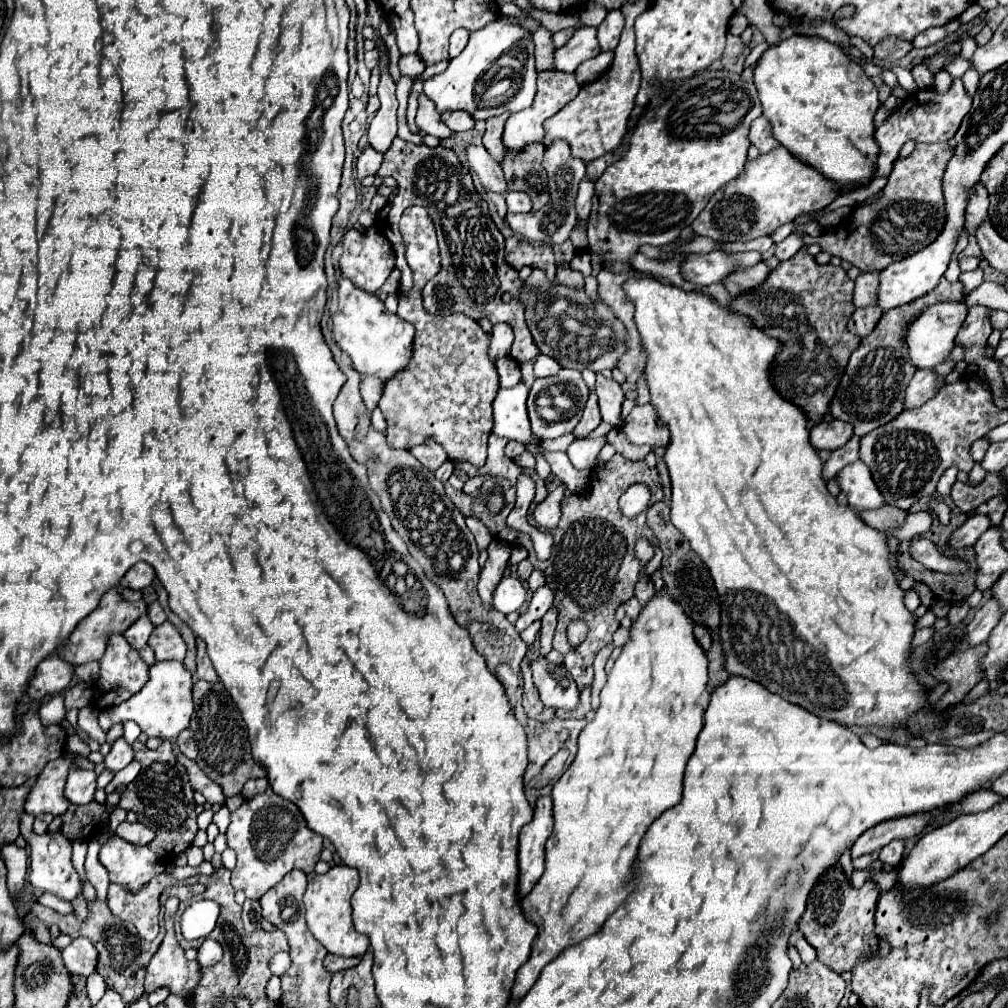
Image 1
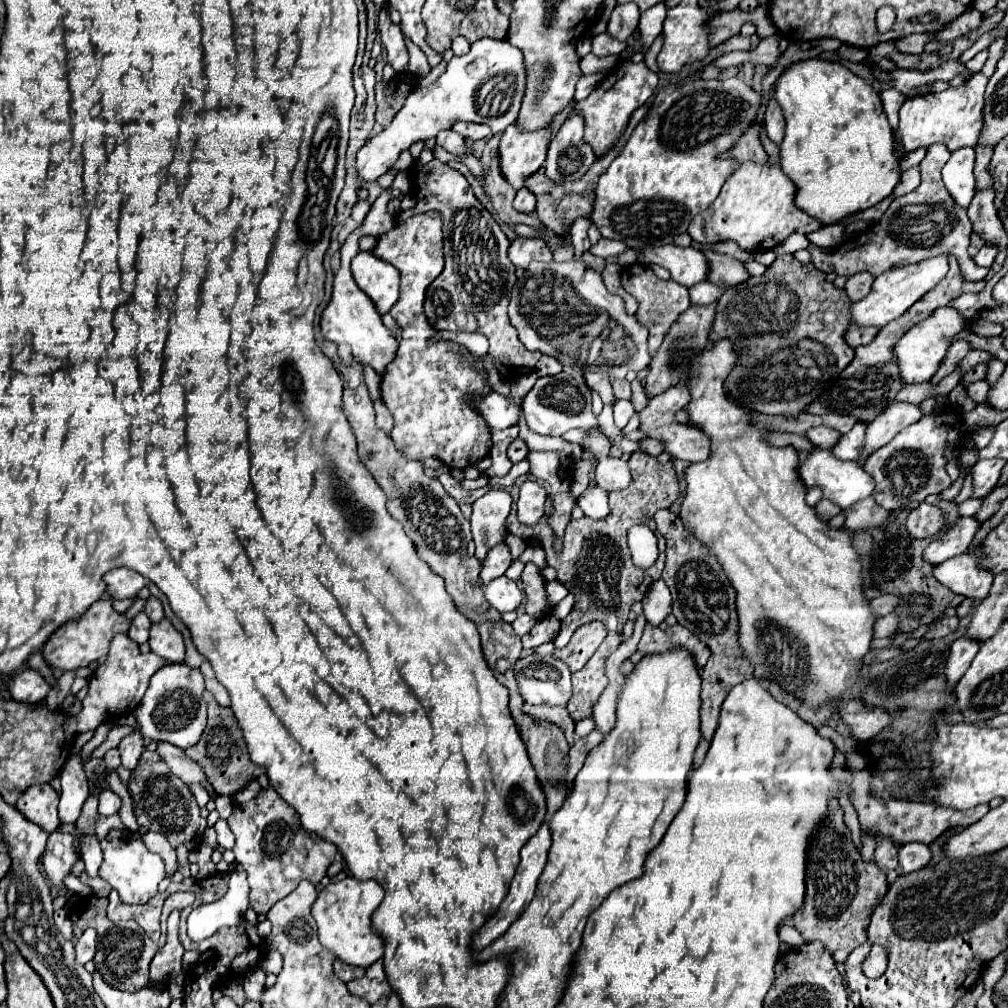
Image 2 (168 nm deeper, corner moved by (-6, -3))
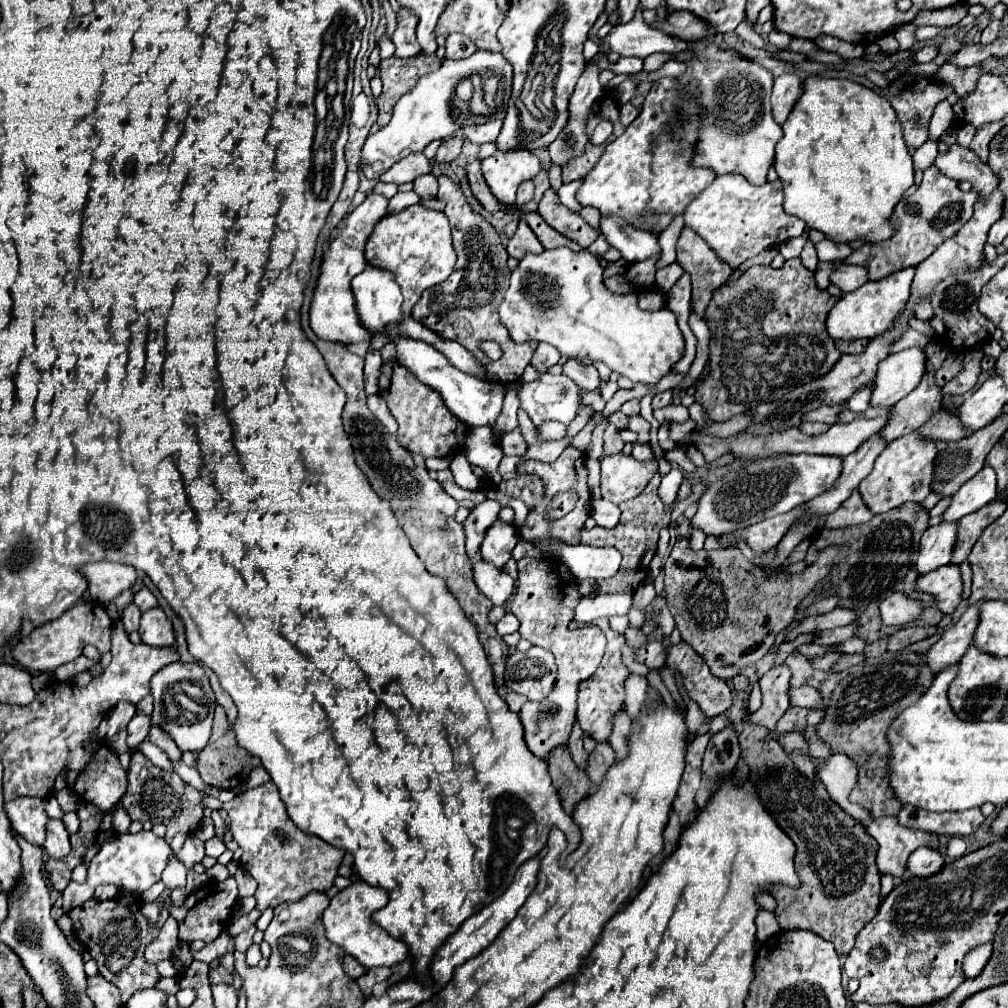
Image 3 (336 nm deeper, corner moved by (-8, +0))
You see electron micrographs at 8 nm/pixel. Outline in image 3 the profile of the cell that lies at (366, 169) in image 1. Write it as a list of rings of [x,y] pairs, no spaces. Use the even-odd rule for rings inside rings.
[[[477,50],[471,58],[465,58],[459,62],[443,60],[439,70],[421,76],[421,80],[417,80],[417,84],[399,98],[399,102],[393,108],[393,116],[391,116],[389,124],[383,126],[381,130],[377,130],[375,134],[367,136],[367,142],[363,144],[363,150],[361,150],[363,174],[369,180],[377,180],[383,172],[387,172],[401,158],[405,158],[413,152],[423,152],[429,142],[449,138],[457,130],[461,130],[465,120],[453,118],[453,102],[451,100],[453,100],[455,86],[471,74],[481,74],[488,70],[499,72],[503,76],[503,80],[507,82],[507,86],[511,84],[513,66],[501,54],[493,54],[493,52],[485,52],[485,50]]]

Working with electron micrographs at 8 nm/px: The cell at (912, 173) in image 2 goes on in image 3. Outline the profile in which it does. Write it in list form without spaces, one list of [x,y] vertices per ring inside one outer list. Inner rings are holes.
[[[925,140],[917,150],[915,150],[915,154],[913,154],[913,166],[915,166],[915,170],[925,170],[925,168],[929,168],[931,164],[933,164],[933,160],[937,158],[937,154],[939,154],[939,148],[937,148],[937,140]]]

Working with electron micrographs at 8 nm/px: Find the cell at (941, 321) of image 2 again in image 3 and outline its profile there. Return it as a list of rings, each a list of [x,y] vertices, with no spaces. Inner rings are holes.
[[[907,348],[887,356],[877,370],[869,406],[895,406],[903,396],[917,388],[925,372],[925,352]]]

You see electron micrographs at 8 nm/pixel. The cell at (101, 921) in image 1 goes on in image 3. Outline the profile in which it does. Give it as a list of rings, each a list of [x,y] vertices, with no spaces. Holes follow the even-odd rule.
[[[87,900],[81,906],[73,908],[69,912],[69,918],[73,920],[73,930],[77,940],[89,950],[91,958],[97,962],[99,974],[113,982],[121,990],[121,1002],[125,1004],[129,996],[139,988],[151,988],[159,980],[159,972],[153,964],[149,964],[143,956],[145,946],[155,938],[157,928],[161,924],[151,924],[141,910],[131,910],[115,900]]]

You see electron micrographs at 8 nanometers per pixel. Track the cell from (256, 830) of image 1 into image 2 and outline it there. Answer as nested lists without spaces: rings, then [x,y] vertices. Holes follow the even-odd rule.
[[[271,785],[255,799],[235,805],[227,823],[235,835],[235,859],[247,871],[251,889],[249,905],[255,909],[255,913],[267,913],[273,903],[289,895],[301,879],[317,885],[325,877],[327,867],[333,863],[337,853],[333,843],[327,843],[301,827],[299,815],[279,797]]]

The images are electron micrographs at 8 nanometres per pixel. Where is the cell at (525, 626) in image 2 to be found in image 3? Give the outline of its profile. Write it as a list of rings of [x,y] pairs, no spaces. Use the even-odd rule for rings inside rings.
[[[507,612],[497,624],[495,624],[495,628],[497,628],[497,634],[501,634],[501,636],[505,636],[505,634],[511,634],[511,632],[515,632],[517,628],[519,628],[519,622],[515,620],[515,616],[511,614],[511,612]]]

